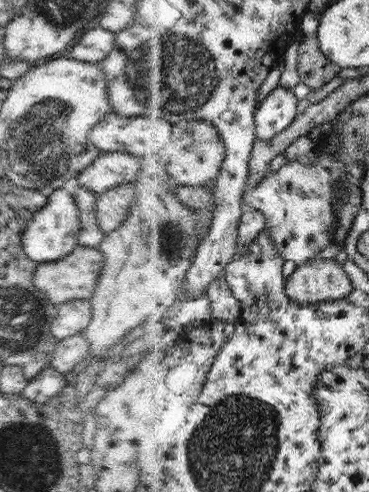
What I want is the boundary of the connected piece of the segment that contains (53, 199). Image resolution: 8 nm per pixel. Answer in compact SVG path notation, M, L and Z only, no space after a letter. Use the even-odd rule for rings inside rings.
M70 186L56 189L48 195L46 205L36 210L34 217L28 222L26 233L22 237L22 248L37 264L61 260L78 245L79 225L78 205Z

